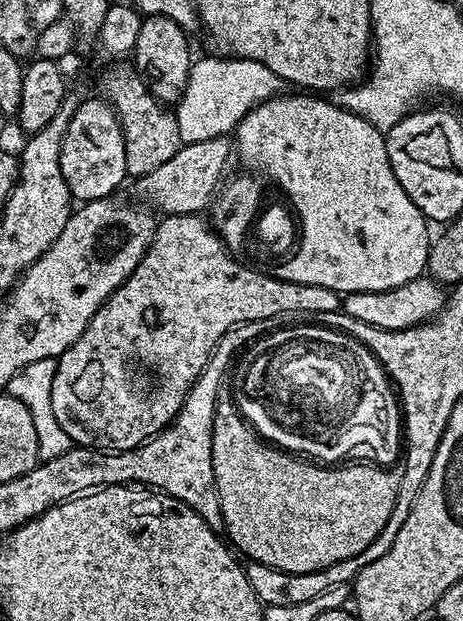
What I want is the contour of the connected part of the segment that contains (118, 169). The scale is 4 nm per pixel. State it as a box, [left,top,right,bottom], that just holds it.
[60,99,128,202]

